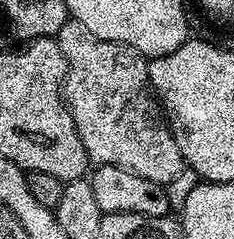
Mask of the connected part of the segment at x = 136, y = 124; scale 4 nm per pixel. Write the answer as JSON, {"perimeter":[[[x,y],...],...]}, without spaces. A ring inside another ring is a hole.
{"perimeter":[[[71,19],[58,31],[55,41],[68,64],[68,74],[64,76],[63,95],[70,115],[74,119],[74,127],[78,127],[78,139],[82,139],[82,147],[86,147],[86,155],[93,166],[113,165],[126,171],[134,171],[134,175],[142,175],[142,179],[150,179],[150,183],[158,183],[167,187],[177,175],[185,172],[184,156],[178,151],[178,143],[172,134],[172,128],[161,110],[159,100],[154,96],[148,84],[148,61],[134,47],[123,45],[121,41],[98,39],[82,23]]]}

